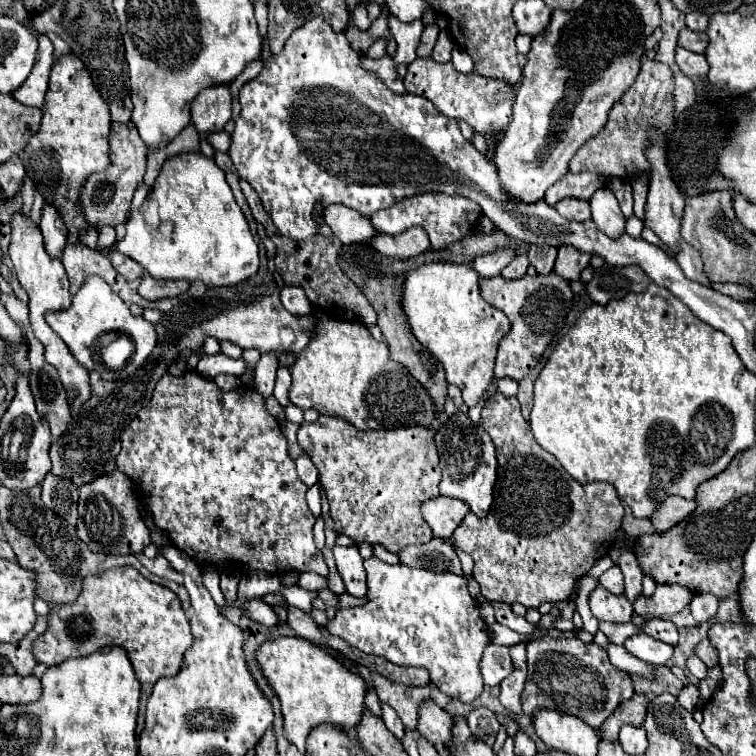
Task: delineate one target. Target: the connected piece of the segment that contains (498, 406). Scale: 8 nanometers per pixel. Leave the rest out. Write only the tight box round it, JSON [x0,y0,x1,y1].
[450,392,622,608]

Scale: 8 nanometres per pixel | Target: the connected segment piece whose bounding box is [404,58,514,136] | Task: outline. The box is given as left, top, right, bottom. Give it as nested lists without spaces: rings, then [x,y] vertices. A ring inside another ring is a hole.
[[[418,58],[408,66],[408,74],[404,78],[404,88],[408,94],[422,96],[430,100],[440,114],[464,120],[474,128],[474,132],[486,136],[490,132],[504,132],[508,128],[508,122],[512,120],[512,98],[514,88],[508,88],[506,82],[496,82],[492,78],[484,78],[476,72],[460,74],[454,70],[454,66],[448,64],[436,64],[430,62],[430,58]]]

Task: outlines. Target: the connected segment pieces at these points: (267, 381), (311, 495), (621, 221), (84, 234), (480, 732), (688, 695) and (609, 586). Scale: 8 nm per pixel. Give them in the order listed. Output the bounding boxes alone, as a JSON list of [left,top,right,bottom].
[[256,352,278,396],[306,484,321,518],[590,188,626,238],[79,226,98,250],[468,706,500,746],[678,686,700,712],[598,566,624,596]]

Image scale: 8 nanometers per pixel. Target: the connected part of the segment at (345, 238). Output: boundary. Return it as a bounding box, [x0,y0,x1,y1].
[322,204,376,244]

